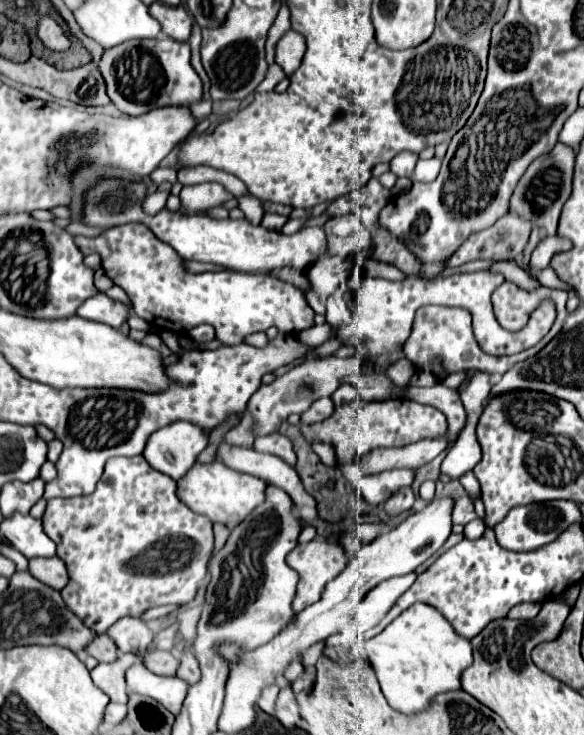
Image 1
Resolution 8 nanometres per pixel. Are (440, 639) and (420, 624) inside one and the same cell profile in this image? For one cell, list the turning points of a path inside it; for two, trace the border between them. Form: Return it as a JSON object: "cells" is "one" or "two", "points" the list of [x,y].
{"cells":"one","points":[[431,624]]}

